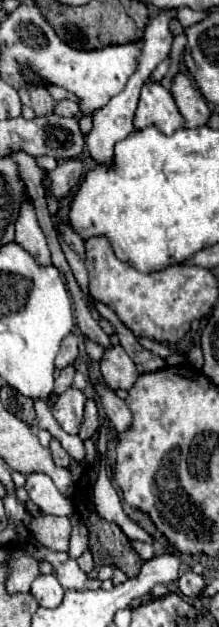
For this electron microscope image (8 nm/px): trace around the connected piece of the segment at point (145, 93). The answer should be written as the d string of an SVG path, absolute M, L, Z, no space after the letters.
M147 81L143 85L139 107L135 111L135 127L145 129L149 125L159 127L167 135L185 125L173 93L155 81Z

